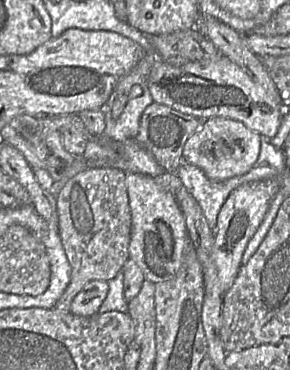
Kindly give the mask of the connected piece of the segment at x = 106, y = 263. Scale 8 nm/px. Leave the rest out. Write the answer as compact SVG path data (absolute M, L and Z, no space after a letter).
M90 168L69 179L55 197L58 231L71 266L71 278L52 309L69 311L74 297L88 282L108 282L130 258L131 211L126 176L118 168Z

